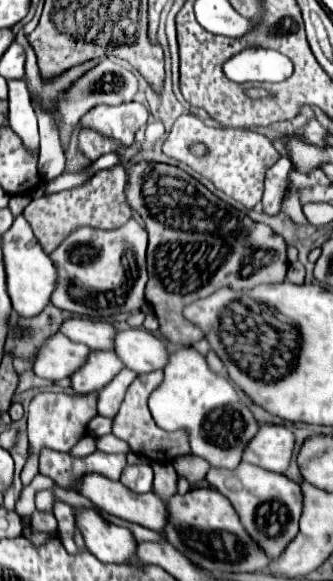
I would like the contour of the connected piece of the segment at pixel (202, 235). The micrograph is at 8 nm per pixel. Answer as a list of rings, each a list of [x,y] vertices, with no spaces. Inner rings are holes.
[[[140,162],[136,166],[130,166],[130,170],[126,170],[126,176],[126,200],[130,208],[136,210],[146,222],[146,232],[150,236],[146,300],[158,316],[160,332],[168,342],[190,346],[192,342],[204,338],[204,332],[196,324],[188,322],[182,314],[184,306],[192,304],[194,300],[206,298],[220,288],[244,290],[254,288],[258,284],[286,280],[286,242],[278,234],[270,232],[268,226],[250,220],[248,214],[216,198],[196,178],[180,170],[178,166],[168,166],[160,162]]]

